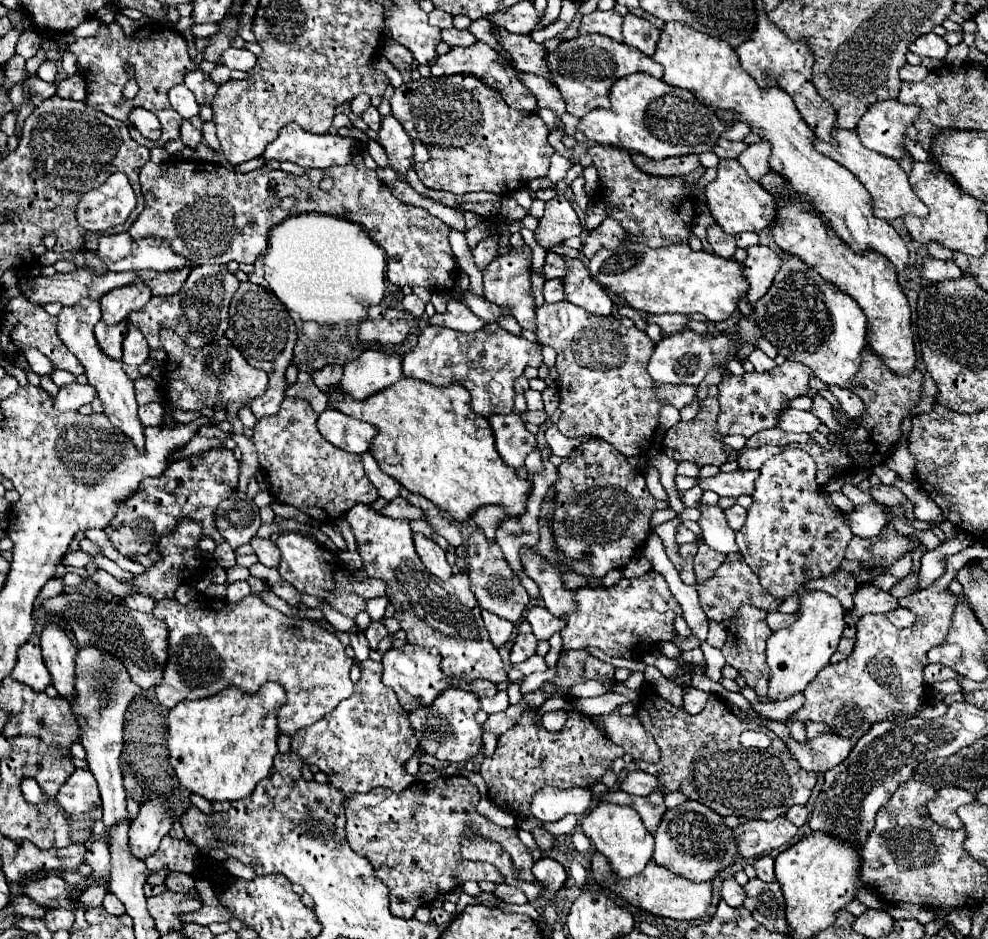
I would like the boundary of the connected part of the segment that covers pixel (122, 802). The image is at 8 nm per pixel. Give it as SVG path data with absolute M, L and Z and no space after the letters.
M86 646L78 650L76 656L76 698L72 702L72 712L80 722L80 744L86 748L86 760L90 764L90 772L94 774L102 804L104 804L104 832L100 840L110 846L110 826L116 826L118 822L130 822L128 810L126 810L126 790L122 784L120 774L120 754L124 746L122 738L122 726L124 726L124 712L128 704L140 694L142 690L130 682L130 676L122 662L112 658L110 654Z

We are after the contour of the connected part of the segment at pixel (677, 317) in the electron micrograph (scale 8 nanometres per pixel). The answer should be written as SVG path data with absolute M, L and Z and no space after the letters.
M646 314L644 322L646 324L658 324L660 330L662 330L662 334L670 336L670 334L676 334L682 328L686 328L688 316L684 316L684 314L662 314L662 316L658 316L658 314Z

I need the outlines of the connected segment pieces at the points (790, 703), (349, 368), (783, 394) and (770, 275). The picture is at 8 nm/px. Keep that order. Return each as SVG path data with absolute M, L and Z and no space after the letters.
M962 550L960 554L948 558L948 568L946 568L944 576L940 576L938 580L934 580L928 588L918 590L912 596L900 598L900 604L910 604L910 610L914 614L918 614L920 622L916 626L906 628L906 630L898 630L894 624L890 624L890 620L884 614L866 614L866 616L862 616L858 620L856 646L854 646L854 654L852 656L846 658L844 662L828 664L824 670L820 670L820 674L814 678L814 682L810 682L810 686L806 686L804 694L803 692L794 694L794 698L788 698L784 702L762 702L762 704L753 705L754 709L758 710L760 714L768 716L770 720L781 722L788 718L794 710L800 708L798 712L794 712L790 716L790 722L794 722L794 720L800 720L802 724L806 724L808 720L812 720L812 722L824 722L824 724L830 724L836 734L852 738L852 740L858 740L860 736L864 736L870 730L872 724L882 722L882 720L892 720L890 714L894 714L894 712L904 712L906 716L916 714L918 708L928 702L928 698L926 698L926 684L922 680L922 668L926 666L926 652L930 648L934 648L934 646L940 646L946 640L946 634L950 632L950 622L952 622L952 616L954 616L954 606L958 606L958 602L960 602L958 596L952 596L948 592L948 584L954 580L954 572L958 568L962 568L968 560L970 560L970 556L966 554L966 550Z
M364 350L356 360L344 366L344 376L340 380L340 388L348 392L352 398L368 398L370 394L380 392L382 388L398 382L402 378L402 358L384 354L382 350Z
M786 360L780 366L776 366L772 372L762 372L762 374L752 372L752 374L730 376L728 380L722 380L718 386L720 390L718 430L720 434L752 436L766 428L774 428L778 424L778 414L790 408L790 400L808 394L812 378L814 374L808 366L802 366L802 362Z
M750 246L748 258L744 262L744 276L750 284L750 290L746 292L750 302L758 302L762 294L770 288L770 282L774 280L774 274L778 274L782 264L782 258L778 252L774 252L768 246Z

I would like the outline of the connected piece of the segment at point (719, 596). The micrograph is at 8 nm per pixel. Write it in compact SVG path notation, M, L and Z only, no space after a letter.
M730 554L726 556L724 564L714 572L714 578L708 580L708 582L696 582L696 590L700 594L700 606L704 608L706 616L710 620L716 620L716 622L722 622L722 620L730 620L734 618L736 610L742 606L742 604L752 604L752 606L758 606L766 612L774 612L778 602L774 596L770 596L758 582L758 576L750 570L750 566L744 562L744 558L740 554Z

